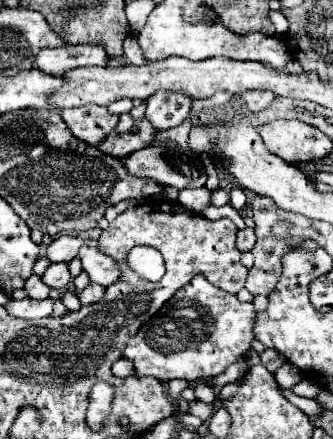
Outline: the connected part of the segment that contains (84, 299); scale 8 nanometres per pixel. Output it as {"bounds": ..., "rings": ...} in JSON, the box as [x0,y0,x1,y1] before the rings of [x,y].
{"bounds":[79,283,105,305],"rings":[[[89,283],[81,293],[79,293],[79,299],[81,299],[81,305],[91,305],[91,303],[97,303],[101,301],[105,295],[105,287],[97,285],[97,283]]]}

